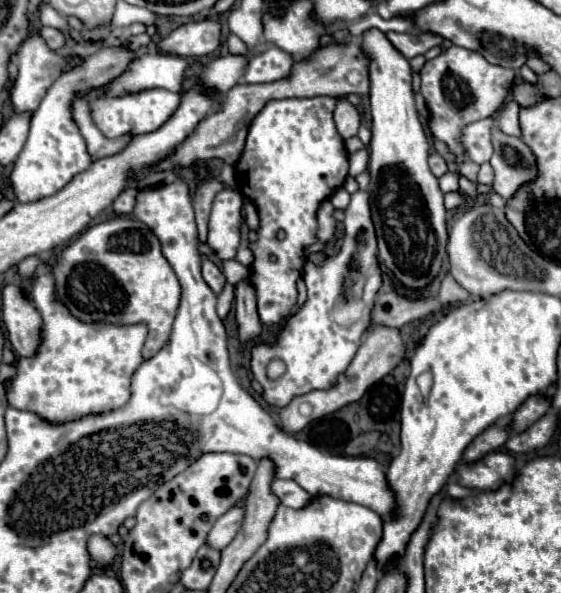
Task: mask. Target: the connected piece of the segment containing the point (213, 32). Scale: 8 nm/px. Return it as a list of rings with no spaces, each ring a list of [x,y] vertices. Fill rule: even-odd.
[[[219,17],[197,19],[161,39],[161,49],[181,57],[203,57],[219,47]]]

